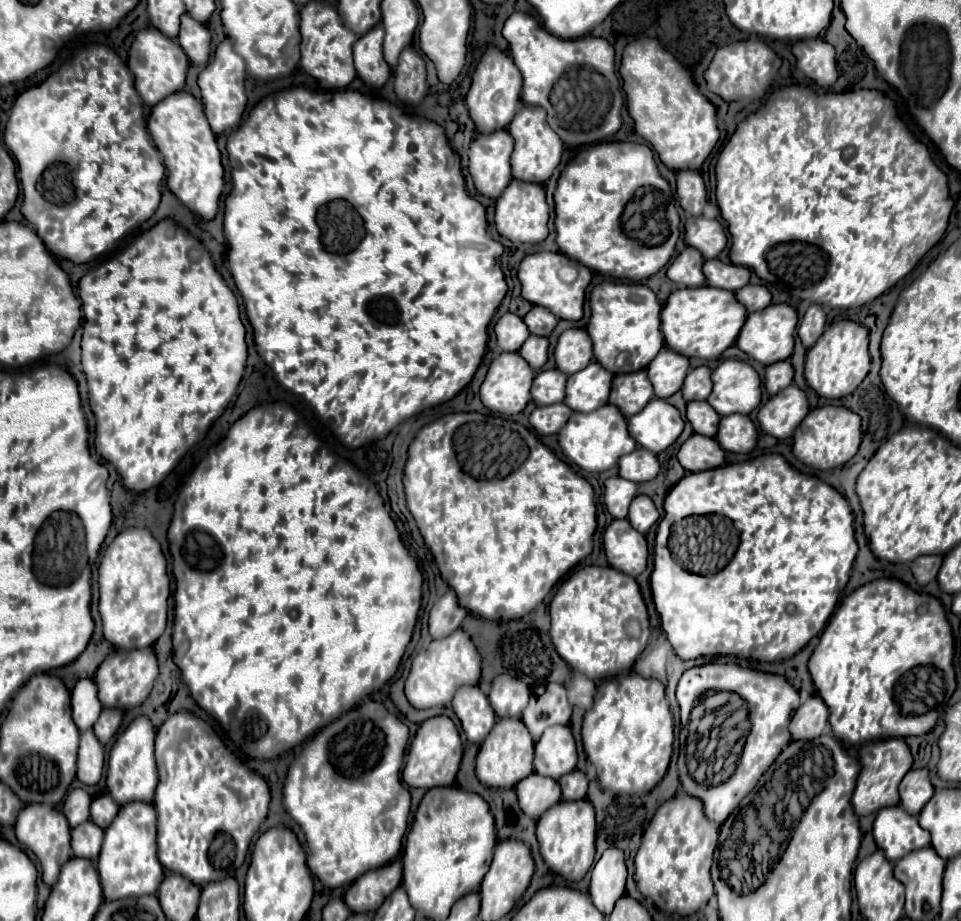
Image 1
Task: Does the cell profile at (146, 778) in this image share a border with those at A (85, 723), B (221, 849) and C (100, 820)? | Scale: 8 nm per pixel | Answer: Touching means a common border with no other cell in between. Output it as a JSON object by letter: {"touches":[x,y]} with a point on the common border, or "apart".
{"A":"apart","B":{"touches":[156,765]},"C":{"touches":[113,798]}}

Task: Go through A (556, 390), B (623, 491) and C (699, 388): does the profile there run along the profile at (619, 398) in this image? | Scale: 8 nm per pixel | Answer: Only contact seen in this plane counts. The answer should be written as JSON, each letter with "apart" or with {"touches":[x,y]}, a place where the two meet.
{"A":"apart","B":"apart","C":"apart"}

